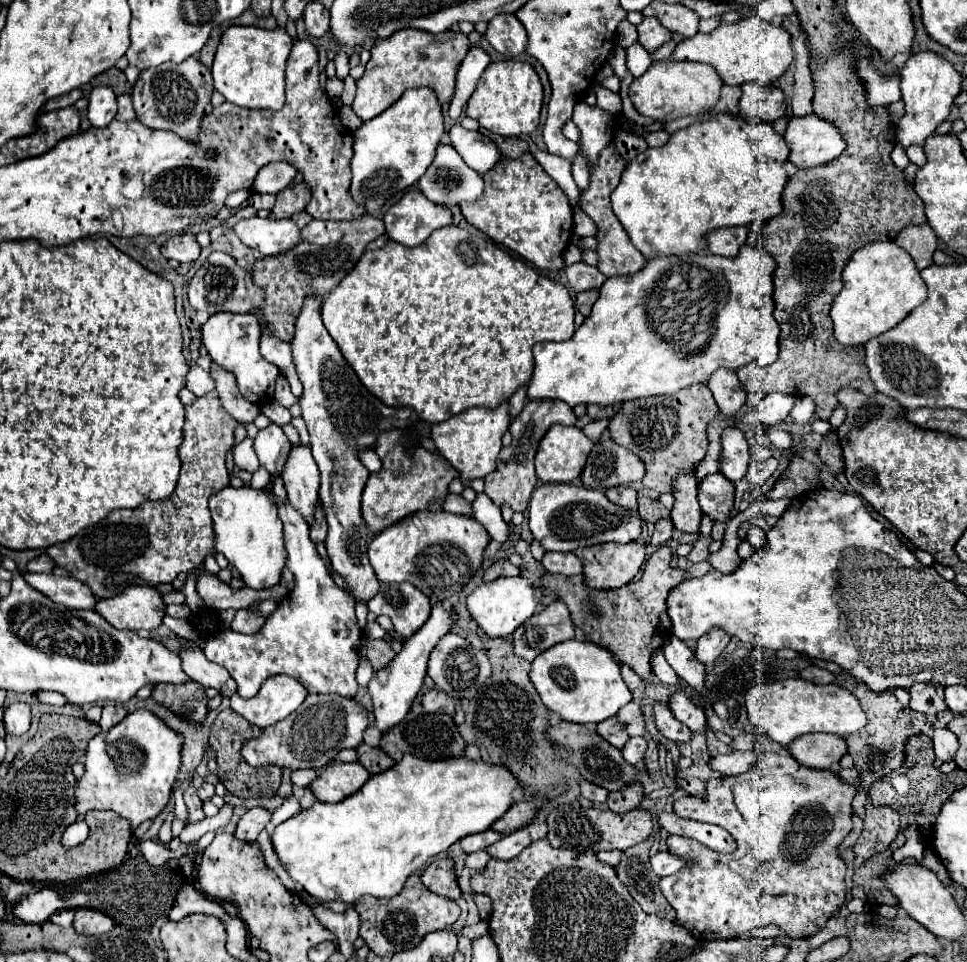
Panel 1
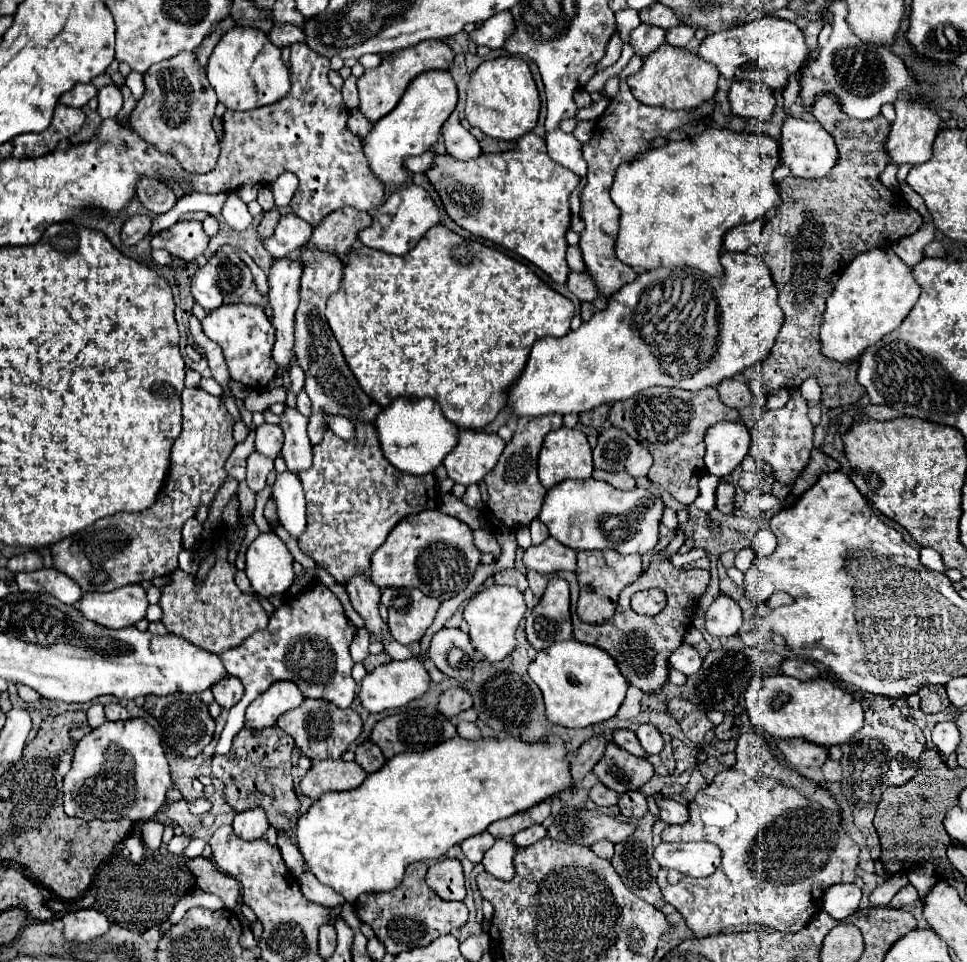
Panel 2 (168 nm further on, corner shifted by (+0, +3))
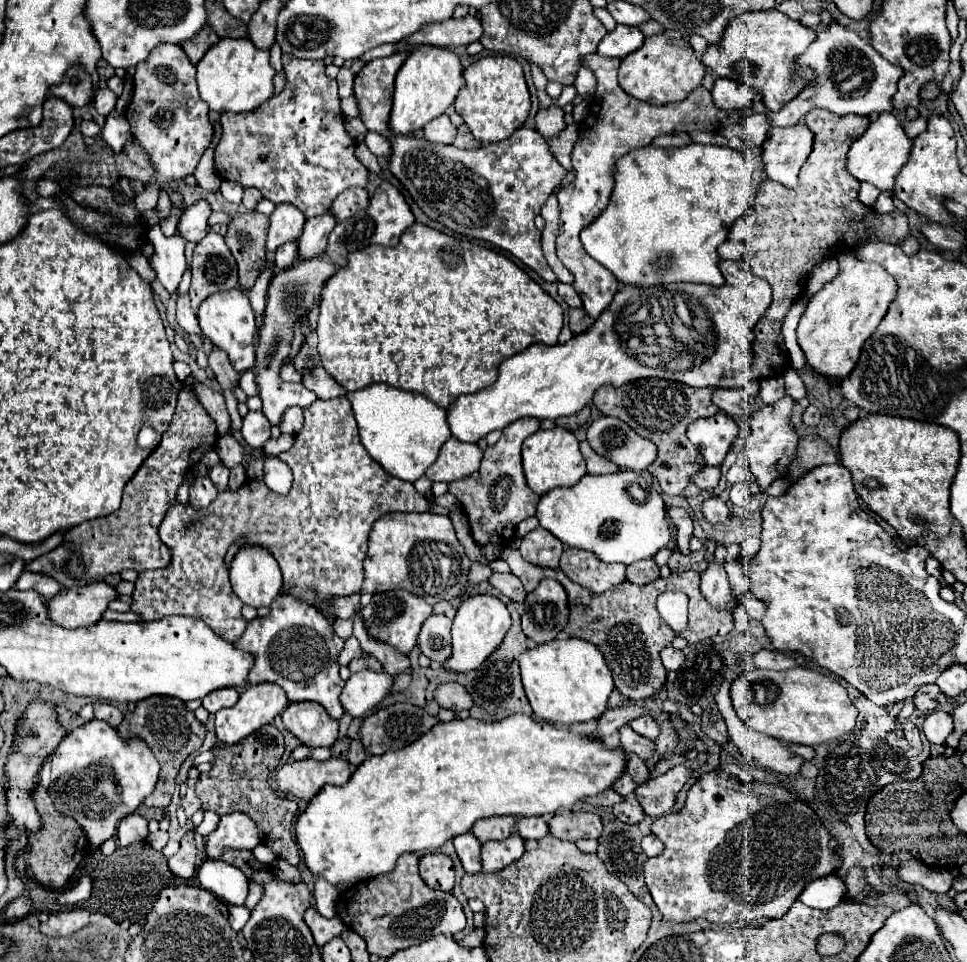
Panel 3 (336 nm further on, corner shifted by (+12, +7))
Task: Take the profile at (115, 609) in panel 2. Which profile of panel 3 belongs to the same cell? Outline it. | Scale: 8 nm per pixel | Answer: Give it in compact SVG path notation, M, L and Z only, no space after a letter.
M106 582L86 584L82 588L62 588L58 596L46 602L48 616L62 628L92 626L102 618L102 612L114 598L118 598L118 592Z

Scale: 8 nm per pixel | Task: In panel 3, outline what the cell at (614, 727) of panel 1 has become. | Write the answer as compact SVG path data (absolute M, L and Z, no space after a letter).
M628 724L620 728L620 742L622 742L622 748L626 748L626 752L634 752L642 760L650 760L656 752L656 742L646 740L644 736L638 736Z

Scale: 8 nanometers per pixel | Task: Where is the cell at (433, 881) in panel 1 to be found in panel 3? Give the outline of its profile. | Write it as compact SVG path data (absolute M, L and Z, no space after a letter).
M440 852L424 854L420 858L420 876L430 888L450 892L454 888L454 864L452 858Z

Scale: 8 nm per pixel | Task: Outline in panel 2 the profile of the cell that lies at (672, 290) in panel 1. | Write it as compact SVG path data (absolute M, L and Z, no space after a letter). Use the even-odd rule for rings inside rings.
M724 252L720 256L720 262L724 264L724 274L722 276L710 276L710 274L704 274L704 272L698 272L698 268L654 268L650 272L642 272L634 282L622 286L618 292L614 292L614 296L608 298L608 306L600 312L596 312L588 322L584 322L578 330L572 330L568 332L566 336L562 338L554 338L554 336L546 336L546 338L540 338L534 342L532 346L532 352L530 352L530 358L528 358L528 364L522 372L522 376L516 380L516 384L510 388L510 396L508 396L508 406L514 410L516 416L542 416L542 414L570 414L570 412L576 412L576 414L582 414L582 412L588 412L600 404L612 404L612 402L618 402L618 400L626 400L646 388L654 388L654 386L666 386L666 388L682 388L682 390L700 390L700 388L706 388L706 386L716 386L720 380L724 378L734 378L738 376L746 366L752 366L760 360L764 360L782 328L782 320L784 320L784 314L778 306L778 290L774 288L774 282L772 282L772 276L770 276L770 270L768 266L754 254L750 252ZM692 276L694 278L694 284L692 284L692 296L690 296L690 302L678 312L678 298L682 296L682 288L684 288L684 280Z

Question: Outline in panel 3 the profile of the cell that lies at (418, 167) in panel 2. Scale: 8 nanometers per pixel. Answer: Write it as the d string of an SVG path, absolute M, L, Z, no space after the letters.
M368 132L366 138L364 138L364 142L366 142L366 146L370 148L372 154L376 154L376 156L384 156L384 158L390 156L390 142L388 142L386 138L382 138L380 134L376 134L376 132Z

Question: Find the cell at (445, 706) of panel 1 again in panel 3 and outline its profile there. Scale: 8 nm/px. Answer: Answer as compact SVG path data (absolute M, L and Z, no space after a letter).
M448 682L442 684L436 692L434 692L436 702L442 708L460 712L460 710L470 710L472 708L472 696L466 692L466 688L462 688L458 682Z

